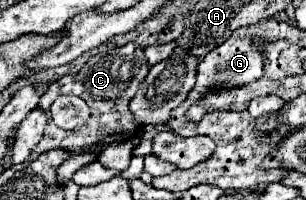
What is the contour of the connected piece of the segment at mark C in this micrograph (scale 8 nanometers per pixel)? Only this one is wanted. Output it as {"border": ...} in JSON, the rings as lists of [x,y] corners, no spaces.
{"border":[[[129,42],[121,48],[109,50],[107,54],[95,54],[77,74],[63,76],[61,80],[53,82],[47,88],[47,92],[41,96],[39,108],[53,102],[61,94],[75,94],[75,96],[79,96],[87,102],[91,116],[85,122],[85,126],[75,128],[75,130],[63,130],[63,128],[55,126],[53,120],[49,120],[47,126],[45,126],[45,134],[43,134],[41,142],[33,148],[33,154],[29,156],[27,162],[35,160],[39,154],[43,154],[51,148],[65,148],[65,150],[75,152],[75,154],[81,154],[83,150],[91,150],[93,154],[97,154],[107,144],[123,142],[123,140],[129,140],[131,136],[135,136],[139,126],[135,124],[133,114],[129,112],[129,102],[135,96],[135,92],[137,92],[139,84],[143,82],[143,78],[147,76],[147,72],[149,72],[149,64],[143,56],[143,48]]]}

